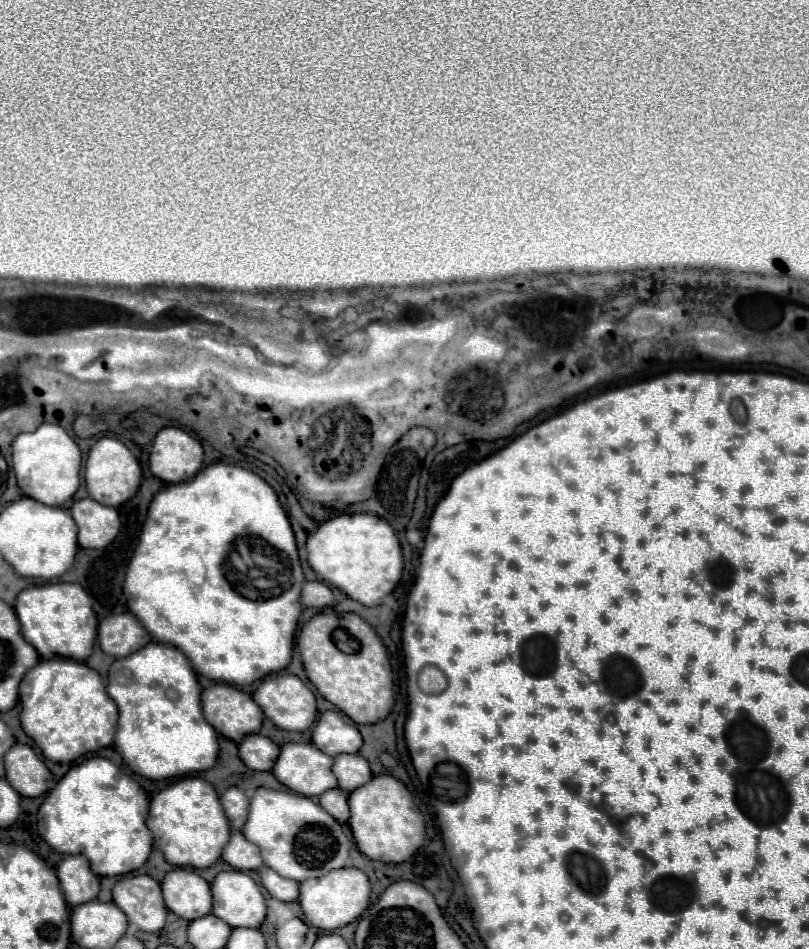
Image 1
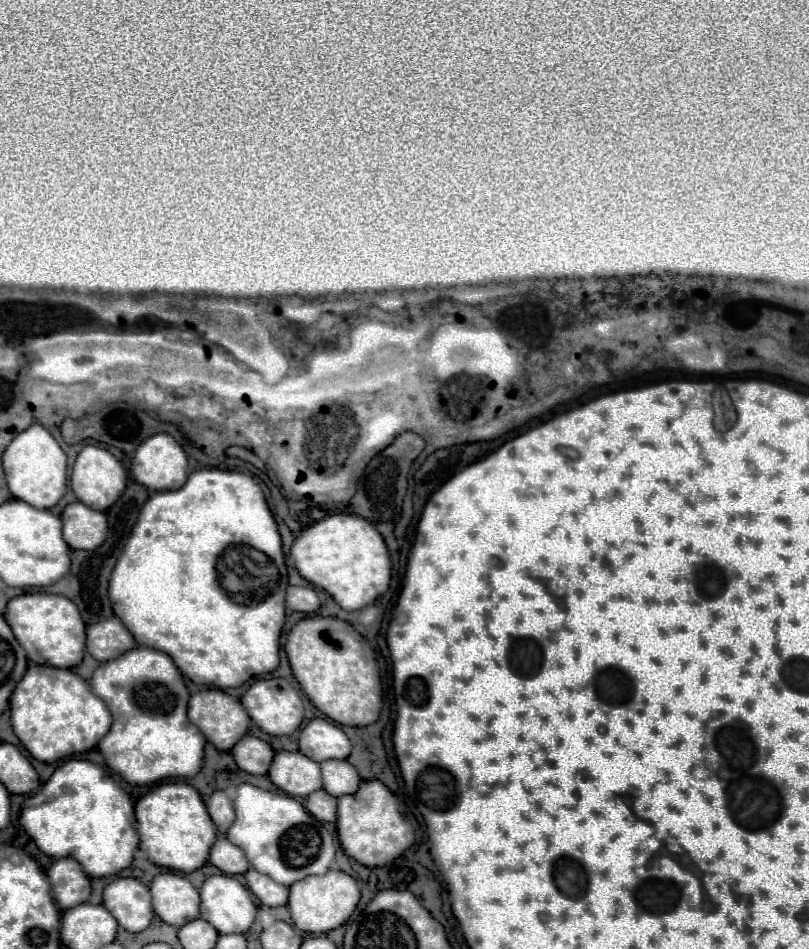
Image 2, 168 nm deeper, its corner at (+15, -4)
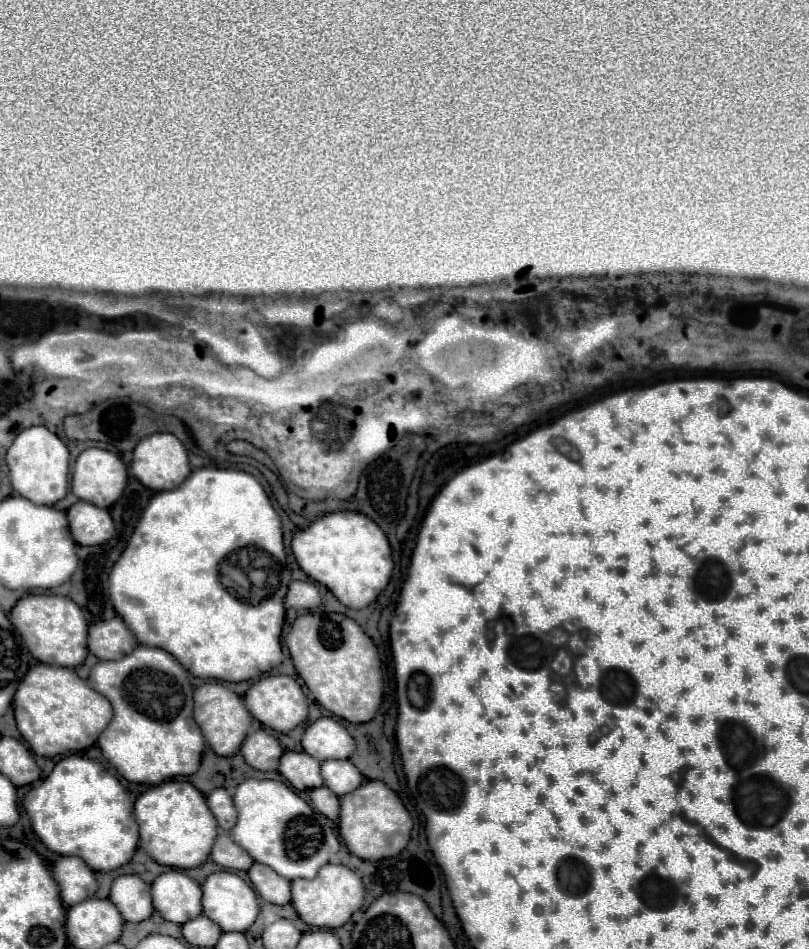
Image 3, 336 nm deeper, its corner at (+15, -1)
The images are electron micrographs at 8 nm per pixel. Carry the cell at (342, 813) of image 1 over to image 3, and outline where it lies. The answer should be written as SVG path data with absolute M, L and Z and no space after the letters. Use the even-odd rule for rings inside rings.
M320 787L320 789L312 789L310 791L310 805L312 809L316 809L318 813L326 815L328 819L336 819L340 813L340 799L328 789L328 787Z

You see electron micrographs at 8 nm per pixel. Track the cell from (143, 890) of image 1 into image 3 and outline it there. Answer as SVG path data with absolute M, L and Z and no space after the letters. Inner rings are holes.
M120 875L114 879L110 889L110 901L120 909L124 921L138 923L152 915L150 885L138 875Z

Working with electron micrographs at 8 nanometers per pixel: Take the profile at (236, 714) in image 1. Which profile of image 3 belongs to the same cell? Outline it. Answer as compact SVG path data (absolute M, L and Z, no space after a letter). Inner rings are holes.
M204 683L194 689L194 717L202 729L208 745L220 757L236 755L252 725L252 715L244 707L242 699L234 691L224 687L222 683Z

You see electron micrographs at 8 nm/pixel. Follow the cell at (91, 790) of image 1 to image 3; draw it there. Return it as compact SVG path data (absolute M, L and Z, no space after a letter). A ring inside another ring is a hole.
M70 755L56 763L52 773L42 779L36 787L32 787L24 799L24 809L32 819L34 833L42 839L42 843L58 853L58 855L76 855L88 863L94 871L112 871L122 865L126 865L136 847L138 847L138 825L134 821L134 801L130 799L130 793L124 789L124 785L112 775L102 763L98 763L88 757Z

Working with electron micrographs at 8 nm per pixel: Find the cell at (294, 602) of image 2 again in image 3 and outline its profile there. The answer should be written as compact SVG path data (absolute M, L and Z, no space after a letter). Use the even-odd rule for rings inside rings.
M292 581L284 603L294 609L314 609L320 605L318 587L308 581Z

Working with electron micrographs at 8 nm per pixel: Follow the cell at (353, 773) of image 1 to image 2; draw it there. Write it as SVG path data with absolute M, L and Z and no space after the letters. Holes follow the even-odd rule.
M326 760L320 764L322 766L322 780L324 780L324 790L330 796L344 796L344 794L354 794L360 786L360 776L356 768L346 762L346 760Z

